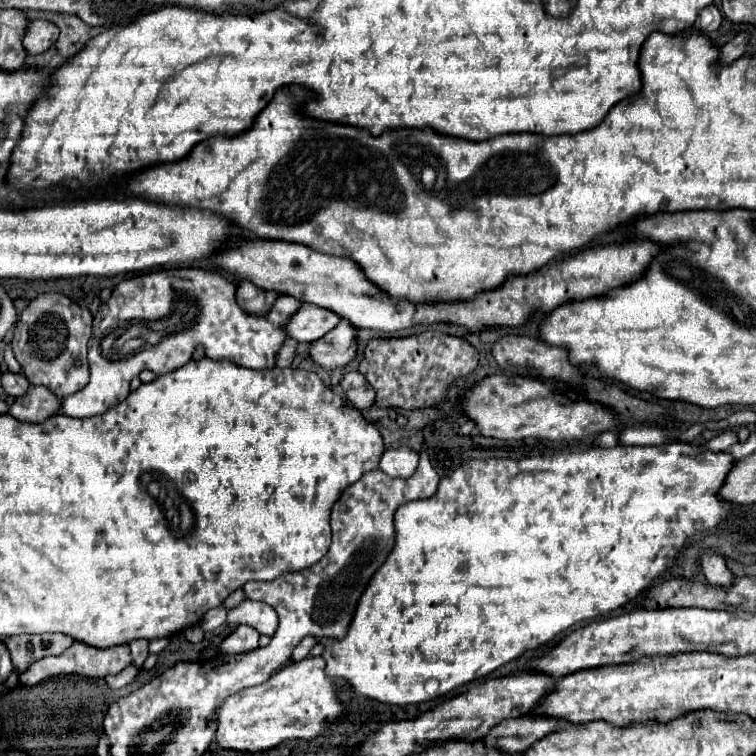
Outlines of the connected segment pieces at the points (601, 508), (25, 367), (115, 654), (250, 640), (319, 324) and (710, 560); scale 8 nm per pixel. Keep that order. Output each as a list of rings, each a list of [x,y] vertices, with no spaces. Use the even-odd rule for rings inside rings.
[[[672,441],[656,447],[596,447],[584,452],[554,453],[546,457],[528,457],[518,461],[504,457],[464,461],[458,469],[440,479],[434,497],[410,501],[396,509],[396,545],[392,547],[392,553],[388,553],[388,561],[384,561],[384,565],[374,573],[368,589],[364,591],[364,597],[360,597],[356,617],[352,617],[352,629],[348,629],[342,639],[330,637],[328,641],[320,641],[320,645],[324,645],[322,657],[326,661],[326,675],[346,679],[358,695],[376,699],[386,705],[426,703],[492,673],[494,669],[510,663],[526,651],[534,651],[546,645],[556,635],[580,621],[594,619],[596,615],[604,615],[634,601],[654,583],[654,579],[668,573],[676,565],[680,551],[684,551],[684,545],[690,541],[692,535],[696,535],[698,531],[716,529],[720,521],[728,519],[732,503],[724,501],[718,493],[732,465],[734,457],[730,453],[712,453],[702,445],[684,441]]]
[[[42,293],[36,299],[30,301],[30,305],[22,311],[18,327],[14,331],[12,349],[22,365],[22,373],[32,385],[44,385],[58,397],[68,397],[88,385],[88,359],[86,359],[86,347],[92,335],[92,313],[88,309],[82,309],[78,303],[68,299],[62,293]]]
[[[74,643],[68,651],[64,651],[58,657],[44,657],[40,661],[34,661],[24,673],[20,673],[20,683],[26,687],[32,687],[48,677],[54,675],[68,675],[68,673],[78,673],[84,677],[96,677],[96,679],[104,679],[106,675],[116,675],[122,669],[126,669],[132,663],[130,659],[130,649],[128,645],[116,645],[116,647],[108,647],[108,649],[96,649],[92,645],[84,645],[84,643]]]
[[[240,625],[232,635],[228,635],[220,643],[220,651],[222,653],[248,653],[258,647],[258,637],[260,633],[256,633],[256,629],[252,629],[250,625]]]
[[[304,303],[286,323],[286,335],[300,341],[312,343],[324,337],[330,329],[338,325],[340,317],[330,309],[322,309],[312,303]]]
[[[716,553],[702,555],[702,571],[704,571],[708,583],[712,583],[712,585],[728,587],[734,581],[734,573],[728,569],[726,561]]]

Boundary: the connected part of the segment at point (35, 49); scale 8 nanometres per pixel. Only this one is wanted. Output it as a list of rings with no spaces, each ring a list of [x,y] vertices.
[[[30,21],[26,27],[26,35],[22,39],[28,55],[40,55],[54,47],[58,41],[58,27],[50,21]]]

